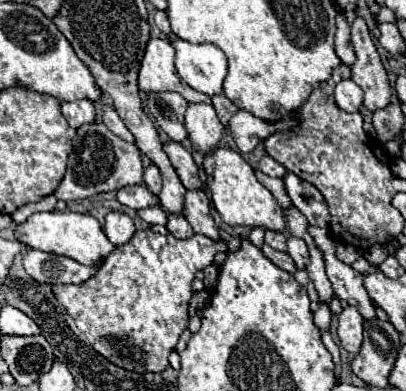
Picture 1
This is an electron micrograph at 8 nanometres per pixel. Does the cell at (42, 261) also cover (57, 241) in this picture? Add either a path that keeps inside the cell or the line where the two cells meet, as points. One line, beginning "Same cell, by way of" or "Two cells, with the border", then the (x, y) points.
Two cells, with the border (24, 248), (33, 248), (35, 251), (67, 256), (80, 264), (84, 264), (84, 266), (98, 267)

